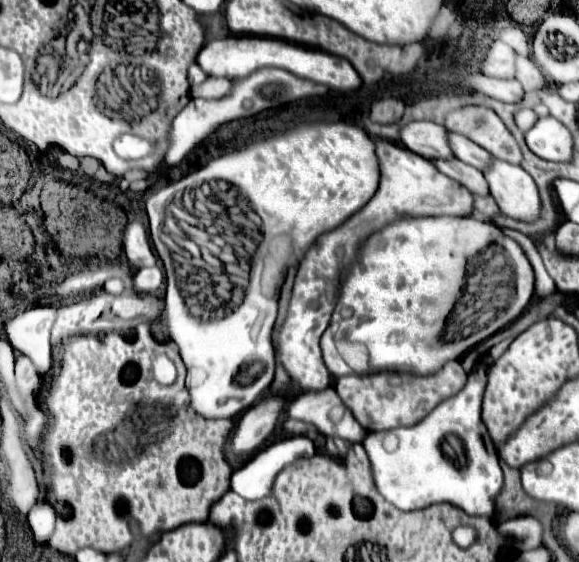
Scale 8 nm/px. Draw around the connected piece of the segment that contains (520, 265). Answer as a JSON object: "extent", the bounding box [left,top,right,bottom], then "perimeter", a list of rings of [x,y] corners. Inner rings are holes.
{"extent":[488,239,534,337],"perimeter":[[[510,239],[510,257],[512,257],[512,281],[516,281],[516,293],[512,293],[512,305],[508,305],[508,313],[492,321],[492,329],[488,329],[488,337],[504,329],[506,325],[510,325],[516,317],[520,317],[532,299],[534,271],[522,247],[514,239]]]}

